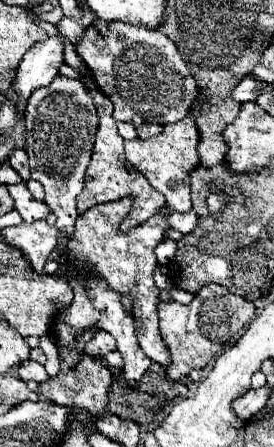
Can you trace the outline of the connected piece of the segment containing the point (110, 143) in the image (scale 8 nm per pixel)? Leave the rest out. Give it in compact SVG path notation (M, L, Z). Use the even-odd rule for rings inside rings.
M89 89L89 95L93 99L93 105L97 109L99 115L99 127L97 127L97 137L95 137L95 149L93 149L93 159L87 167L87 177L85 177L85 187L77 197L77 209L79 213L85 213L89 207L97 205L97 203L107 203L107 201L117 201L121 197L135 197L133 209L129 213L129 217L123 221L121 229L129 231L133 229L133 225L141 225L143 221L149 219L149 215L153 215L161 205L165 205L165 197L153 189L149 185L149 181L137 171L133 169L131 163L127 163L125 153L123 153L123 137L117 133L117 121L113 121L113 103L97 89Z

